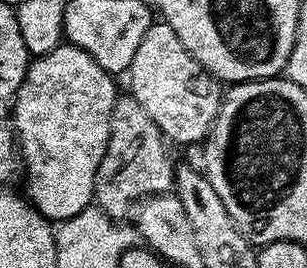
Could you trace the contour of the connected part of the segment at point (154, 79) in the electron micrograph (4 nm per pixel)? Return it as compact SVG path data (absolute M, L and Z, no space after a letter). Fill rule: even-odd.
M165 23L151 24L144 39L140 39L140 47L136 47L136 59L132 59L130 64L129 77L129 96L134 97L136 103L140 103L140 107L144 107L144 111L148 111L148 115L152 115L152 123L156 123L156 127L162 132L162 136L167 142L173 143L175 141L178 147L190 143L205 142L206 134L209 133L218 114L224 89L186 50L184 43L180 43L176 31L172 31L170 25Z

